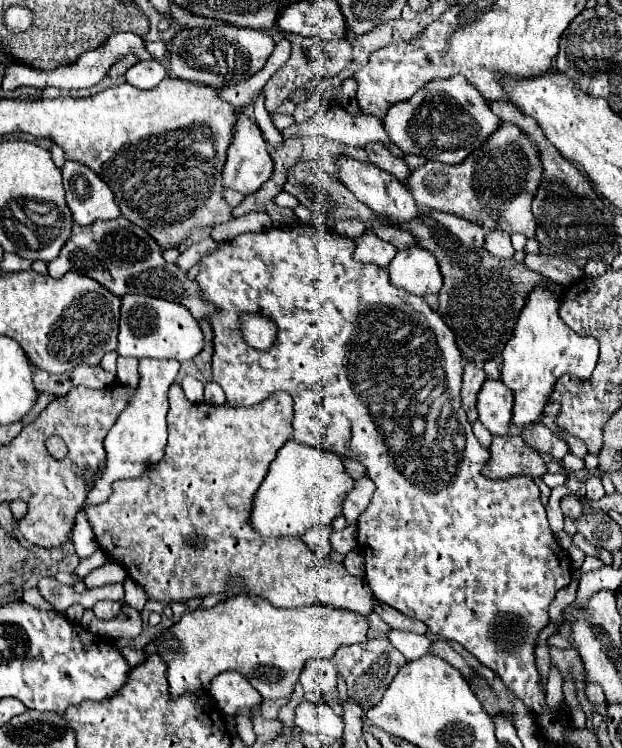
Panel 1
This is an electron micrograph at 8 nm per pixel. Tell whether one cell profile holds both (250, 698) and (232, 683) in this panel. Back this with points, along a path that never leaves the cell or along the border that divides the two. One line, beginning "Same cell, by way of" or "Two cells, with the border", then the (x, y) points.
Same cell, by way of (243, 687)

